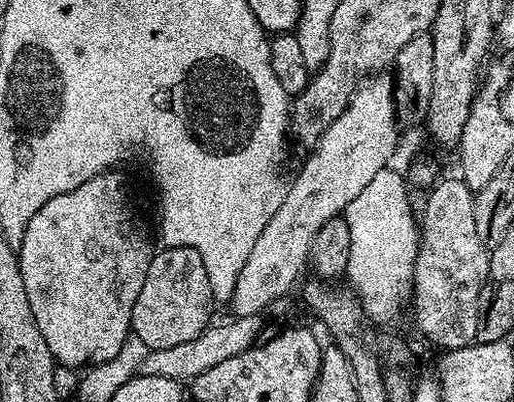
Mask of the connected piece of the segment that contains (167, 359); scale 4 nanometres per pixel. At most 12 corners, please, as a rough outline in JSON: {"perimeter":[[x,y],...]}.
{"perimeter":[[260,314],[149,349],[141,375],[193,381],[253,347]]}

